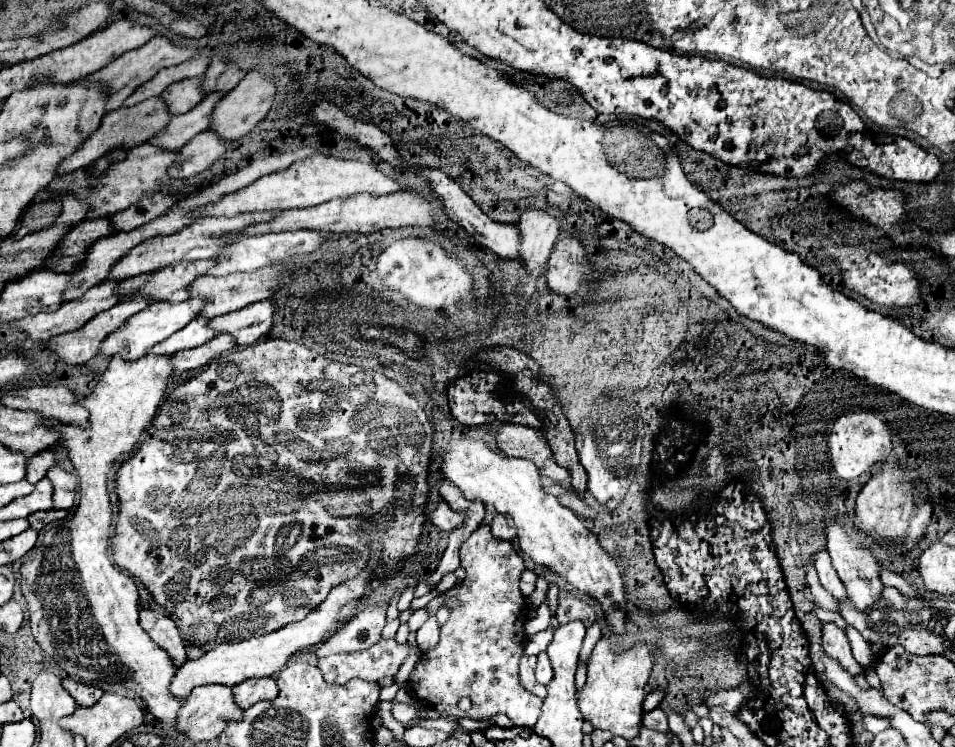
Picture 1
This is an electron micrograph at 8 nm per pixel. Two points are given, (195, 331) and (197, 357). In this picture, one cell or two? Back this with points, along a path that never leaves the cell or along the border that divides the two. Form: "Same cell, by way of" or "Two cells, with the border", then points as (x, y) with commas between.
Two cells, with the border (172, 354), (187, 349), (194, 349), (195, 347), (203, 345), (203, 343), (206, 343), (207, 341), (210, 341), (211, 339), (218, 337), (220, 334)

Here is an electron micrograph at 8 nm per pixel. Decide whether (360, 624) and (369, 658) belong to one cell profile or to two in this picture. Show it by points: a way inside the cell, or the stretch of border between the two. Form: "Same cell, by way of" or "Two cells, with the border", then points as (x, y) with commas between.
Two cells, with the border (317, 658), (337, 653), (362, 651), (372, 647), (382, 638)

